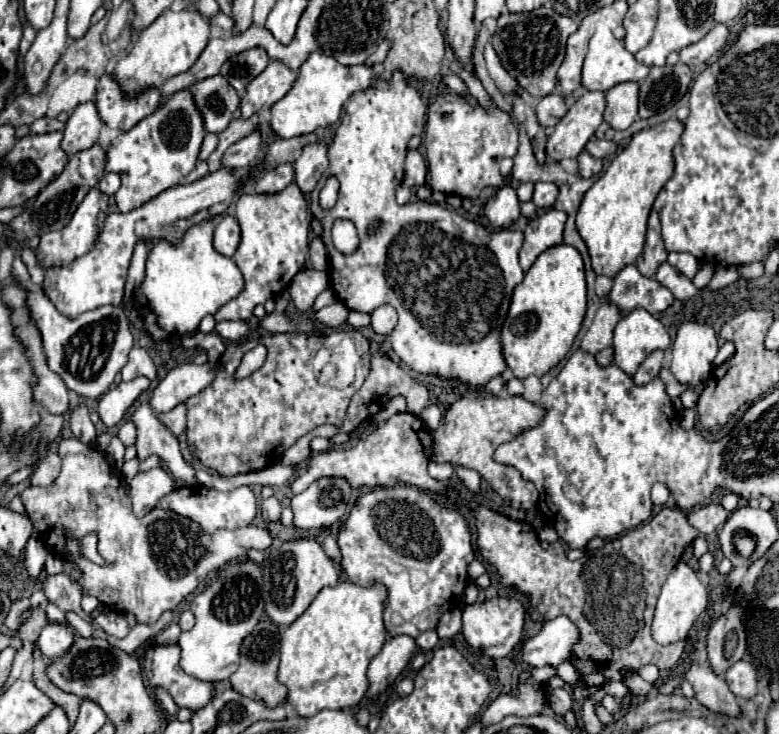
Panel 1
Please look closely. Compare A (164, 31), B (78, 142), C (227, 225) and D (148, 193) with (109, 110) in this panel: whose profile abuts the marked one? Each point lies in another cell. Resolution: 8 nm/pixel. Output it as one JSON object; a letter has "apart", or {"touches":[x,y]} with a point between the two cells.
{"A":{"touches":[133,94]},"B":{"touches":[98,112]},"C":"apart","D":{"touches":[143,118]}}

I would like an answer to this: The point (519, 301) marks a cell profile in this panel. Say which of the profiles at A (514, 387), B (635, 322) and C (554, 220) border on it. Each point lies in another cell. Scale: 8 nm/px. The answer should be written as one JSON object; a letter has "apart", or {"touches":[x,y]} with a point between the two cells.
{"A":{"touches":[513,375]},"B":"apart","C":{"touches":[541,253]}}

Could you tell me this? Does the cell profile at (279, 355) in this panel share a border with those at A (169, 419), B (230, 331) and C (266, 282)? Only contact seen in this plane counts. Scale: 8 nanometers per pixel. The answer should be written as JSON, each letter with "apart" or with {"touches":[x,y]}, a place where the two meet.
{"A":{"touches":[186,418]},"B":{"touches":[239,341]},"C":"apart"}

